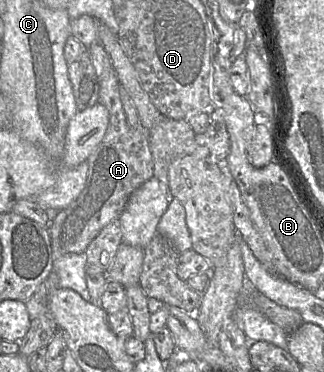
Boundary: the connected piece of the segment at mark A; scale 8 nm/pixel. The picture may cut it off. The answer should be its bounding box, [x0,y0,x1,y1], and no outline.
[48,68,153,260]

